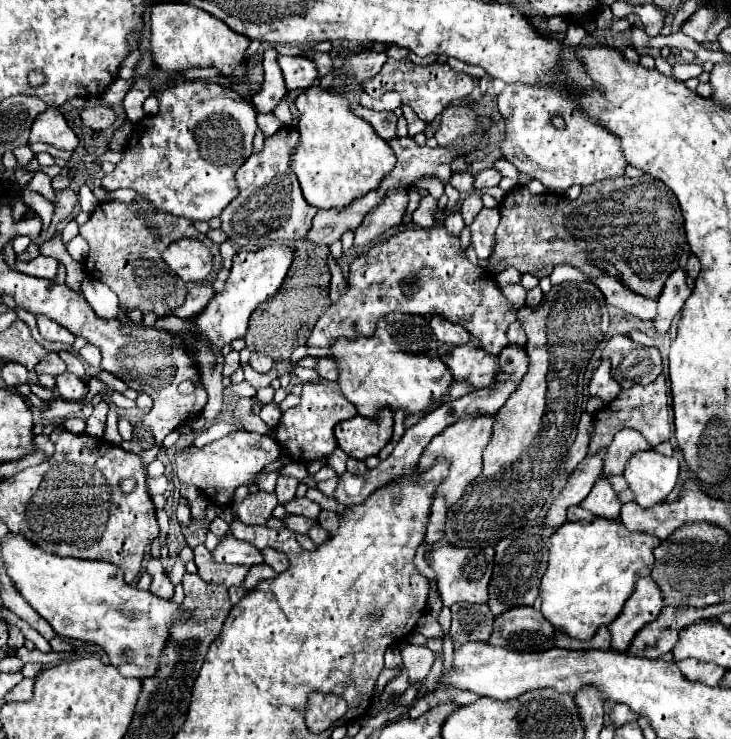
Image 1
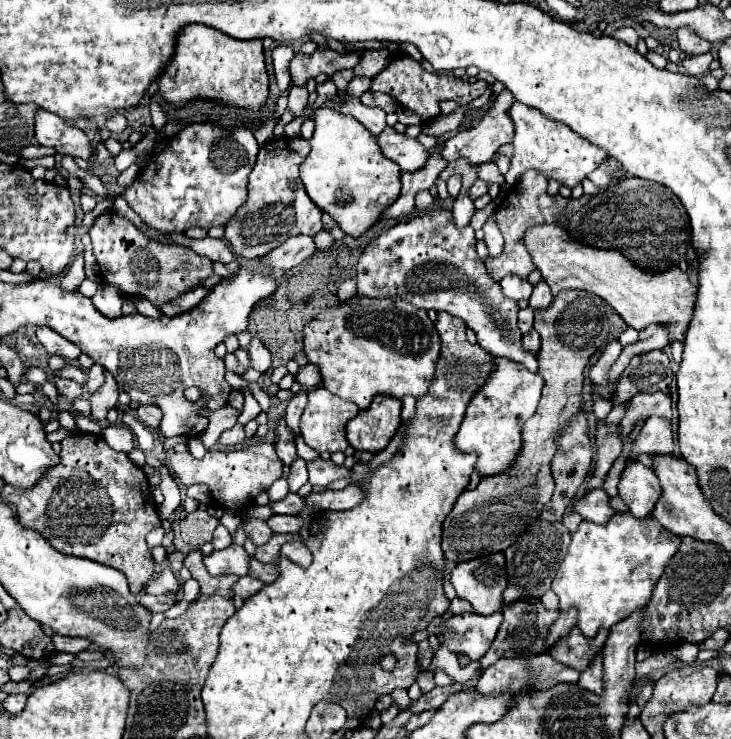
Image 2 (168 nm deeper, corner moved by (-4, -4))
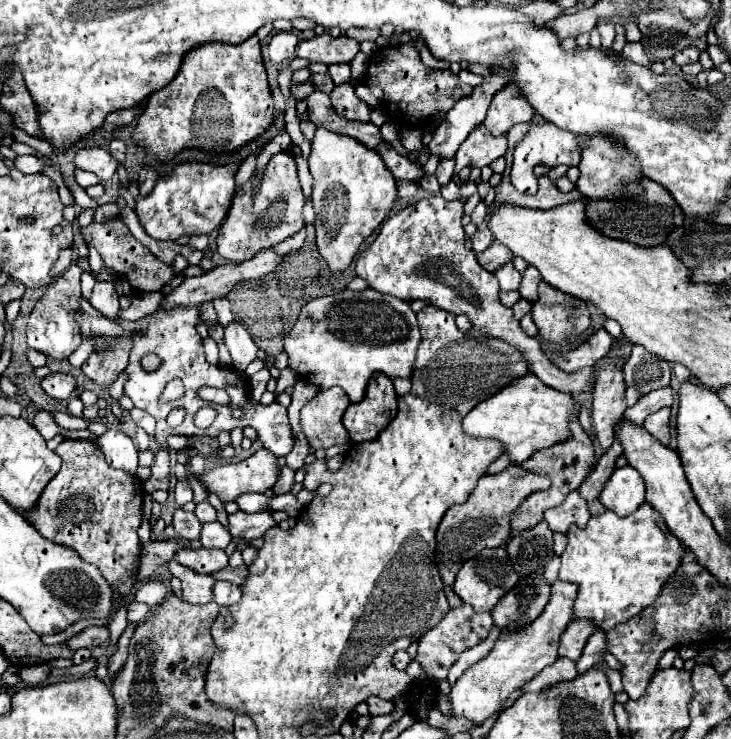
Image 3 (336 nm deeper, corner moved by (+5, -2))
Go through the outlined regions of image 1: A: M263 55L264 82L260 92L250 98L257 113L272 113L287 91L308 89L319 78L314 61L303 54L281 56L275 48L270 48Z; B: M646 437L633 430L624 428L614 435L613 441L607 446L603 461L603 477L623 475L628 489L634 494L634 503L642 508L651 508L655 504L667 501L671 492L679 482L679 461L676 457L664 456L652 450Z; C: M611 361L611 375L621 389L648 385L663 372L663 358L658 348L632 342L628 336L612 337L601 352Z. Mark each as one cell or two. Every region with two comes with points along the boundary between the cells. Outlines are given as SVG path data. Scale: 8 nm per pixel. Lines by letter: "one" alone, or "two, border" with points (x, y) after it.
A: two, border (279, 55), (276, 59), (287, 90)
B: two, border (651, 449), (636, 451), (625, 462), (623, 474)
C: one

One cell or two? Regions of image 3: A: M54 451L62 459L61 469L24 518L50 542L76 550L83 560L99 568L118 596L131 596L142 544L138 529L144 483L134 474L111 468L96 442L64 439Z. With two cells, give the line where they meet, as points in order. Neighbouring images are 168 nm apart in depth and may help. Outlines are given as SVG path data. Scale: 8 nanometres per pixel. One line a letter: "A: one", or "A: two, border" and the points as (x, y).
A: one

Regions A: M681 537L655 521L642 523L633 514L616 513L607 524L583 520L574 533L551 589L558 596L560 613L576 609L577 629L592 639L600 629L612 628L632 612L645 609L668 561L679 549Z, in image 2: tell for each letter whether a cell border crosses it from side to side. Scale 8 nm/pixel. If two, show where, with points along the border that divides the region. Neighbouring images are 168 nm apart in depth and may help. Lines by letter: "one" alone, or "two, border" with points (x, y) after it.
A: one

